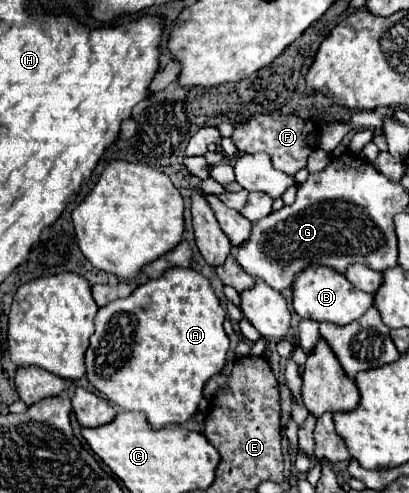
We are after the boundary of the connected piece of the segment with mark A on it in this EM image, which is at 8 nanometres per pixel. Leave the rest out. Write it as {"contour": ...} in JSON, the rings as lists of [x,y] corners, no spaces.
{"contour":[[[170,268],[170,272],[162,274],[160,278],[148,280],[148,282],[144,282],[142,286],[138,286],[126,300],[124,300],[124,298],[122,298],[122,300],[114,300],[114,302],[110,302],[108,306],[104,306],[104,308],[98,310],[98,314],[96,314],[96,332],[92,334],[90,346],[88,346],[88,350],[86,350],[86,376],[88,376],[90,384],[92,384],[102,396],[106,396],[106,398],[112,400],[114,404],[118,404],[122,410],[144,412],[146,418],[148,418],[148,422],[150,422],[154,428],[162,428],[164,424],[184,424],[184,422],[190,420],[192,414],[198,410],[198,402],[202,400],[204,382],[206,382],[210,376],[218,374],[218,372],[222,370],[222,366],[224,366],[226,352],[228,352],[228,348],[230,348],[230,340],[228,340],[228,336],[226,336],[226,332],[224,332],[224,328],[222,328],[224,318],[226,318],[226,312],[222,310],[222,306],[220,306],[216,294],[214,294],[210,282],[208,282],[202,274],[198,274],[198,272],[194,272],[194,270],[188,270],[188,268]]]}

